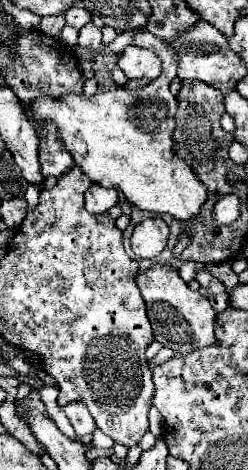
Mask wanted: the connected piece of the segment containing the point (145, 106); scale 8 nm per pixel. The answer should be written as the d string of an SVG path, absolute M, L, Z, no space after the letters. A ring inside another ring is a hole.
M164 75L142 91L116 87L112 91L98 91L92 97L84 93L62 97L42 95L28 103L28 111L40 127L52 123L58 129L74 163L96 185L116 187L138 209L168 213L180 221L200 211L206 199L206 187L184 161L174 159L172 131L176 101L170 93L170 81Z

